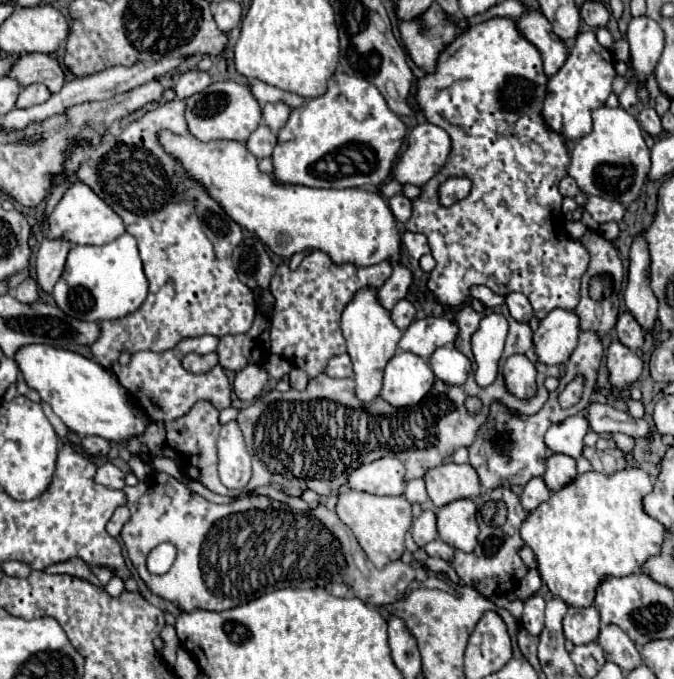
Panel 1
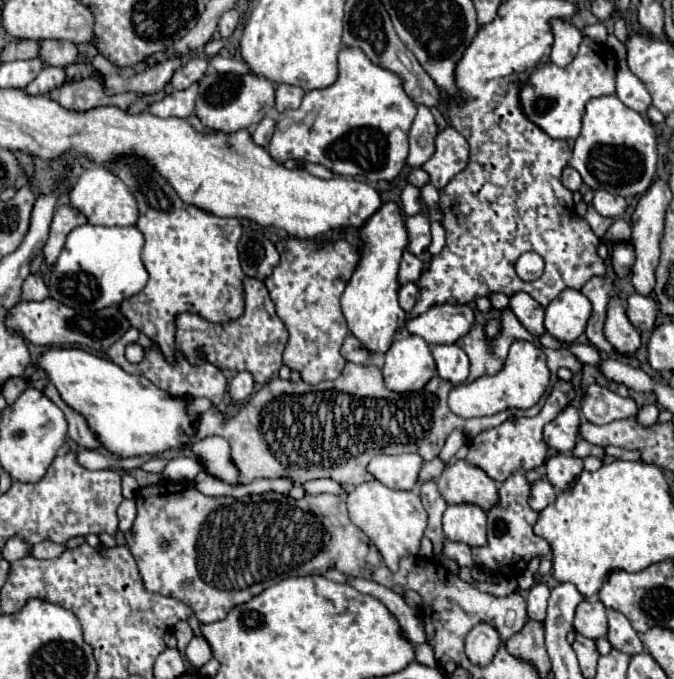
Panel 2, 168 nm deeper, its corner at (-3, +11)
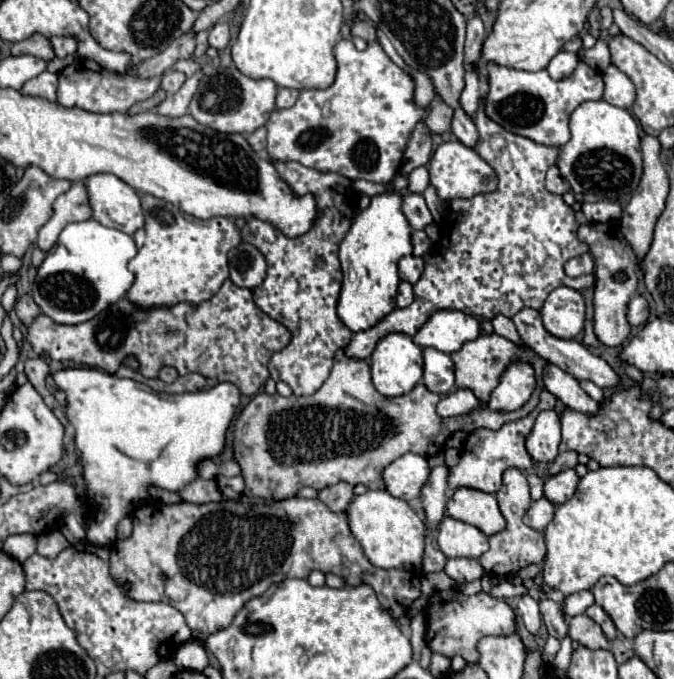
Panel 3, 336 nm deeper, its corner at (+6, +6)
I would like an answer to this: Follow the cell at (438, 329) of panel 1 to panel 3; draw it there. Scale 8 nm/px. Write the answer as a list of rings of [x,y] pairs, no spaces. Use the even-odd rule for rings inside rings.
[[[438,311],[414,335],[420,347],[434,347],[442,353],[458,351],[466,341],[480,335],[480,321],[462,311]]]

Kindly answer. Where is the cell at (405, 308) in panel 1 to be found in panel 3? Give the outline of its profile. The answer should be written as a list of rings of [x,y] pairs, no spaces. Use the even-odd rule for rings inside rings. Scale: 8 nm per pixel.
[[[402,281],[398,287],[398,297],[396,297],[396,305],[398,307],[408,307],[414,301],[414,293],[412,293],[412,285]]]

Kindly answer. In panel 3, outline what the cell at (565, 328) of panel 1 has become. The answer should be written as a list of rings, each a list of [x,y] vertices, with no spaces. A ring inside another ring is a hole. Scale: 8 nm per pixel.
[[[556,287],[540,309],[546,331],[560,339],[574,339],[584,329],[584,313],[582,293],[570,287]]]

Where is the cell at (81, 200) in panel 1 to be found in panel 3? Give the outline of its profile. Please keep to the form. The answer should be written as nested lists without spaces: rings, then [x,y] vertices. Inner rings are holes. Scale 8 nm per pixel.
[[[94,175],[86,179],[94,219],[106,227],[134,235],[144,227],[140,195],[116,175]]]

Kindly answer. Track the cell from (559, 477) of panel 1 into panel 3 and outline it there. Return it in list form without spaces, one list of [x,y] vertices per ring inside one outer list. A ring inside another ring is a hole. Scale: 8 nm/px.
[[[566,469],[554,477],[548,477],[544,483],[544,495],[548,501],[552,501],[554,505],[560,505],[564,501],[568,501],[578,485],[578,475],[574,469]]]

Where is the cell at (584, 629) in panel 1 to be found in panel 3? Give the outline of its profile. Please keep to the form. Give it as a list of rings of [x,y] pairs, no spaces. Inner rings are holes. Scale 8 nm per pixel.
[[[576,615],[568,621],[568,633],[574,641],[578,641],[580,645],[588,647],[588,649],[608,649],[610,641],[606,639],[606,635],[602,633],[600,625],[594,623],[590,617],[586,615]]]

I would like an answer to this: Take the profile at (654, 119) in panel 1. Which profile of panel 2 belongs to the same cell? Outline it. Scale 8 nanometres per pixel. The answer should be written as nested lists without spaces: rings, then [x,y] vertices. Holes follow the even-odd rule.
[[[621,60],[617,66],[617,98],[643,116],[651,106],[651,94],[647,92],[645,84],[635,74],[631,74],[625,60]]]

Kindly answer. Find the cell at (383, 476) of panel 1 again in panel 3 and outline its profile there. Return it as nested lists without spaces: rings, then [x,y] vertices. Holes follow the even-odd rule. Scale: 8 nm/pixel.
[[[406,453],[398,461],[394,461],[394,465],[386,467],[384,473],[386,491],[398,499],[412,503],[420,497],[420,491],[428,475],[430,467],[426,457],[420,457],[416,453]]]

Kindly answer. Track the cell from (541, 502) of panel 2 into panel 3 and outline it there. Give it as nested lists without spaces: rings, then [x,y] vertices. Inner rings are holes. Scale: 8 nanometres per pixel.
[[[542,497],[542,499],[538,499],[538,501],[532,503],[532,507],[528,509],[524,521],[526,521],[526,525],[530,525],[534,531],[540,531],[540,533],[542,533],[542,531],[546,529],[546,525],[552,521],[554,511],[556,511],[556,507],[554,507],[546,497]]]

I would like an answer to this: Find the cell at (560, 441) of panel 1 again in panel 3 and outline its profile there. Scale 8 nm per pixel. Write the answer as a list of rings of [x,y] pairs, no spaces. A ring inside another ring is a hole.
[[[540,411],[536,423],[526,439],[526,449],[534,461],[550,463],[558,455],[560,445],[560,421],[556,411]]]

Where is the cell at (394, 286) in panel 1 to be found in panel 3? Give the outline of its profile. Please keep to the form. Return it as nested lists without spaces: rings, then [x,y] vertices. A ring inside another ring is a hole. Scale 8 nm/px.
[[[408,255],[408,257],[402,257],[400,263],[398,263],[400,279],[402,279],[402,281],[408,281],[408,283],[412,283],[412,285],[420,279],[422,271],[424,271],[424,257]]]

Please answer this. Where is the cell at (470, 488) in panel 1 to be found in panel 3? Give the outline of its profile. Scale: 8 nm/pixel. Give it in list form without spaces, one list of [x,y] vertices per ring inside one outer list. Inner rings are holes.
[[[458,489],[448,501],[450,517],[478,527],[484,535],[496,535],[506,527],[496,495],[476,489]]]

